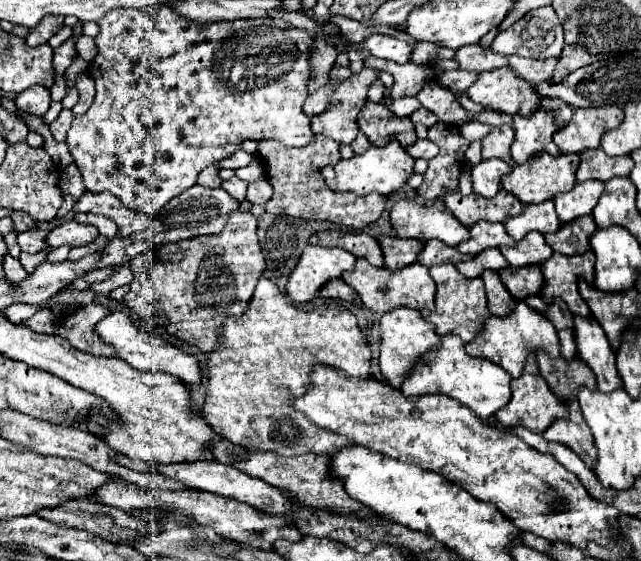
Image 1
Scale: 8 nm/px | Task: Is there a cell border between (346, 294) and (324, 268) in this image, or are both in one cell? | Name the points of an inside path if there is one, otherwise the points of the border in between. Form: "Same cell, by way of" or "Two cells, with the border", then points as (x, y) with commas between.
Two cells, with the border (319, 295), (320, 289), (327, 282), (330, 282), (335, 278), (341, 278)

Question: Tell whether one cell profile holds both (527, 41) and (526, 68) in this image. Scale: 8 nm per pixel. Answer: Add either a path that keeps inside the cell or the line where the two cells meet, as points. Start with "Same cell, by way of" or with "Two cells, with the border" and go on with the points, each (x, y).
Two cells, with the border (506, 56), (519, 55), (523, 58), (541, 60), (547, 58), (558, 58)

